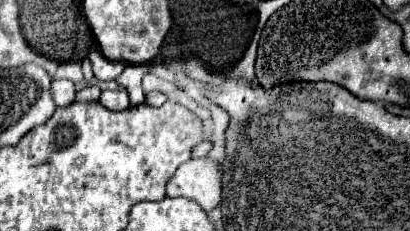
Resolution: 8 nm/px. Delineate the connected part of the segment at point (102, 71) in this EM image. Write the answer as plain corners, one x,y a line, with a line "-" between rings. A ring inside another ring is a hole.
93,49
89,53
89,61
93,65
93,73
97,79
101,81
109,81
109,79
117,79
123,69
125,69
125,63
123,61
109,61
101,51

